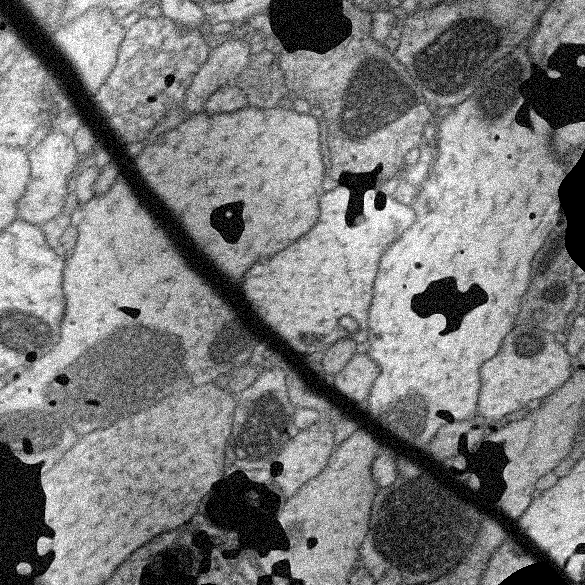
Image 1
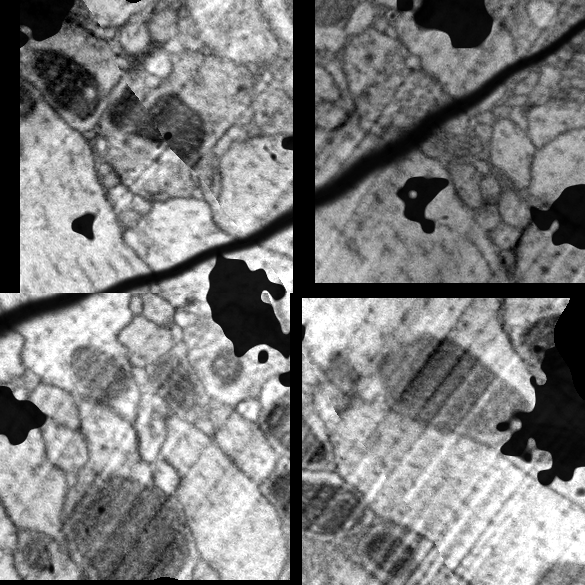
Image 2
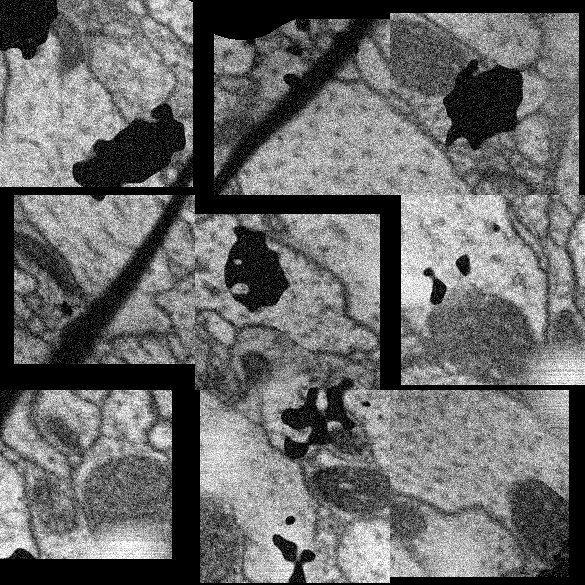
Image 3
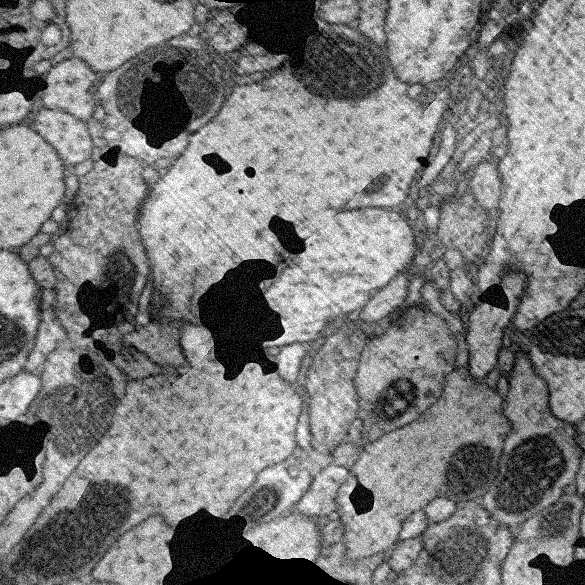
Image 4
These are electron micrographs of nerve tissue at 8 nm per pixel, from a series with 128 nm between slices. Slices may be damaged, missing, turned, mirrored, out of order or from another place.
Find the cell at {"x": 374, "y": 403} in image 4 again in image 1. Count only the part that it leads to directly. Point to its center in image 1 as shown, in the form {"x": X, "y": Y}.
{"x": 355, "y": 379}

